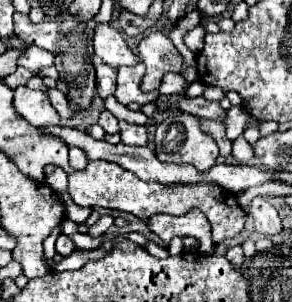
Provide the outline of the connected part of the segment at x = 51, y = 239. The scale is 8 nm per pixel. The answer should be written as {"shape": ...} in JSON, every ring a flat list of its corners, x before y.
{"shape":[[56,226,54,228,54,232,44,240,44,256,50,260,54,254,56,254,56,248,54,248,54,242,56,242,56,238,58,238,58,234,60,234,60,228,62,226]]}

